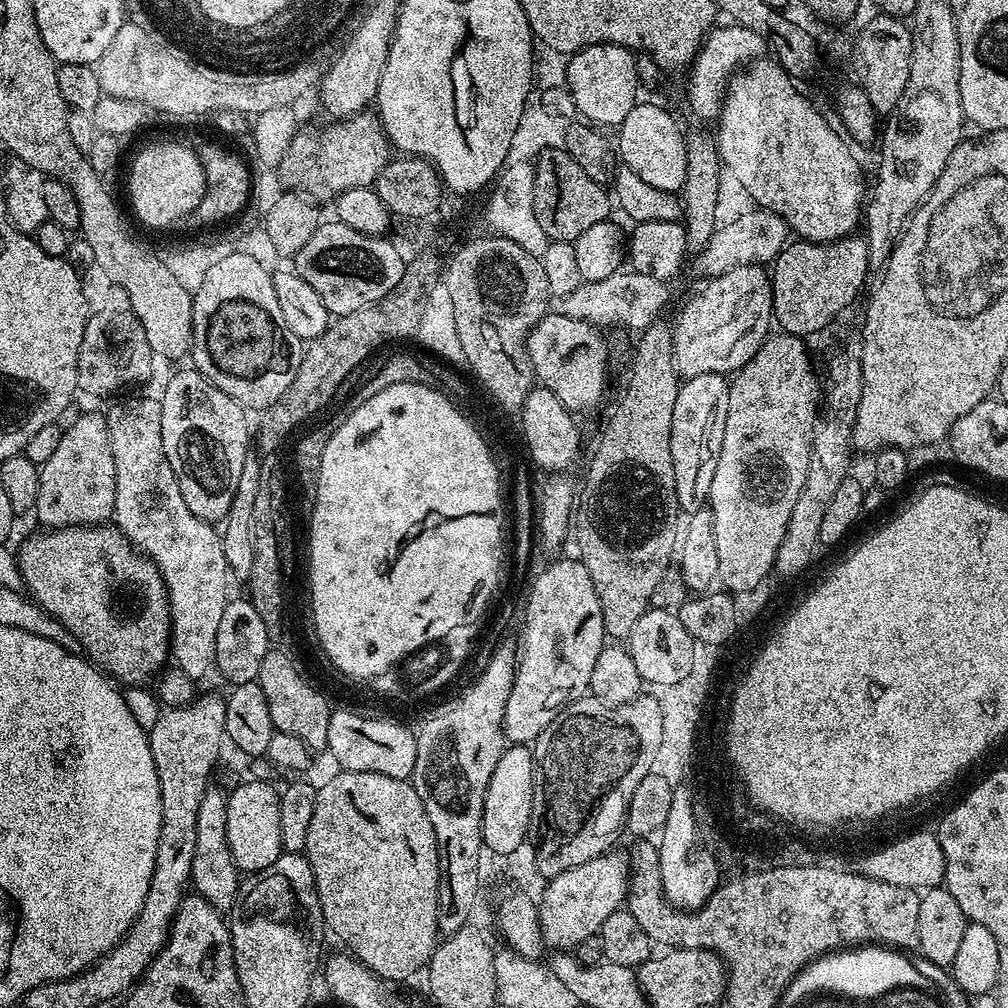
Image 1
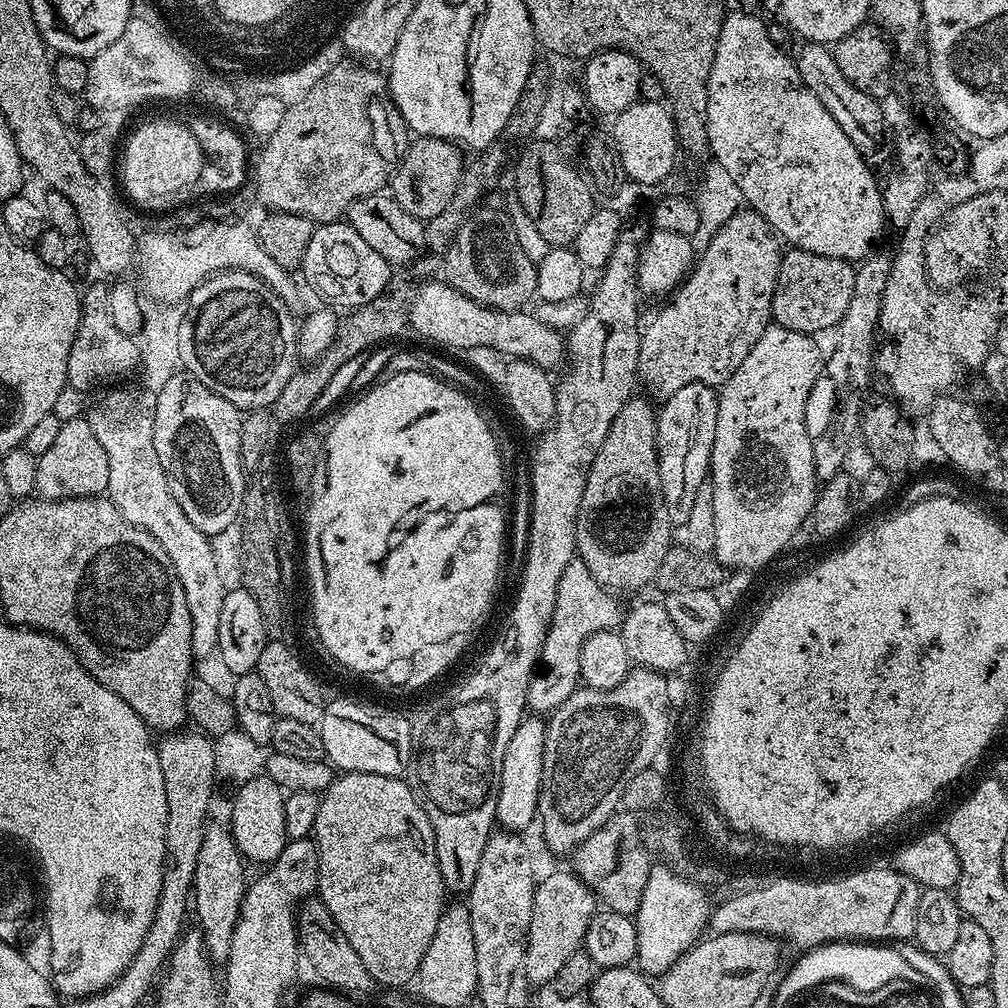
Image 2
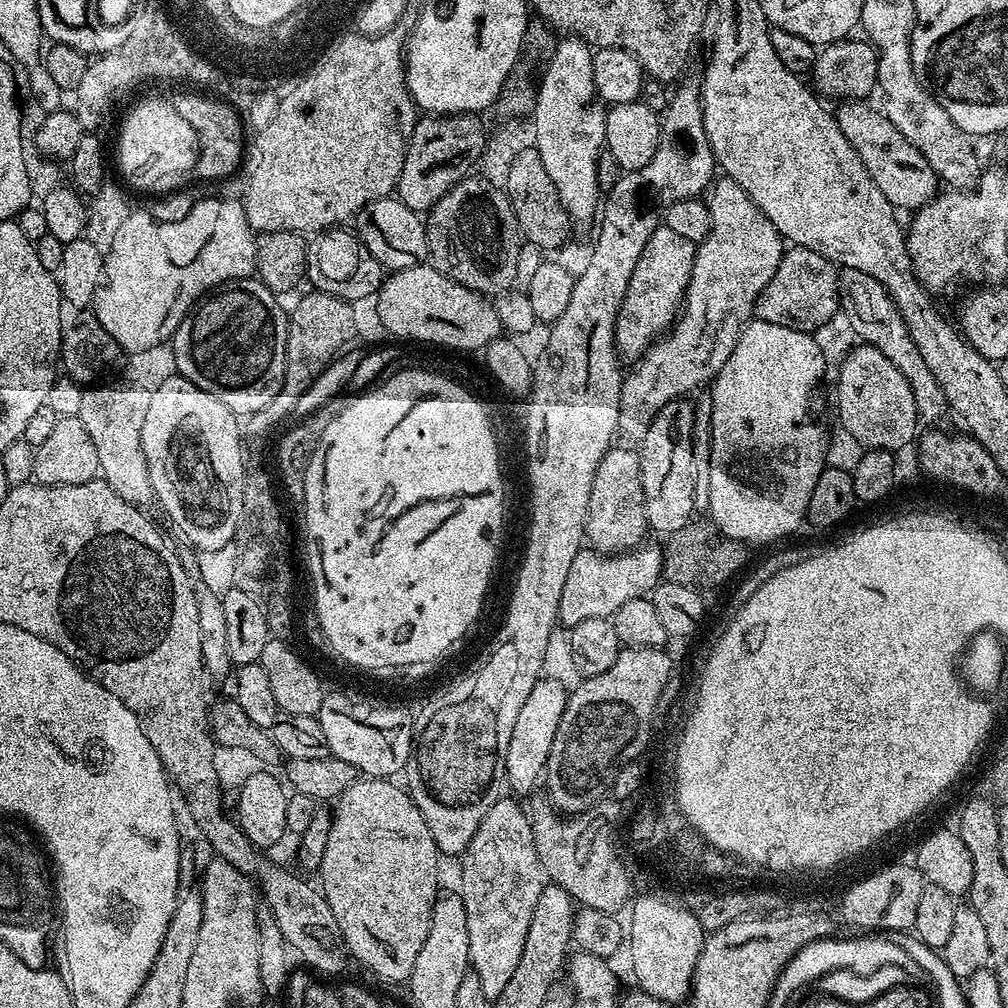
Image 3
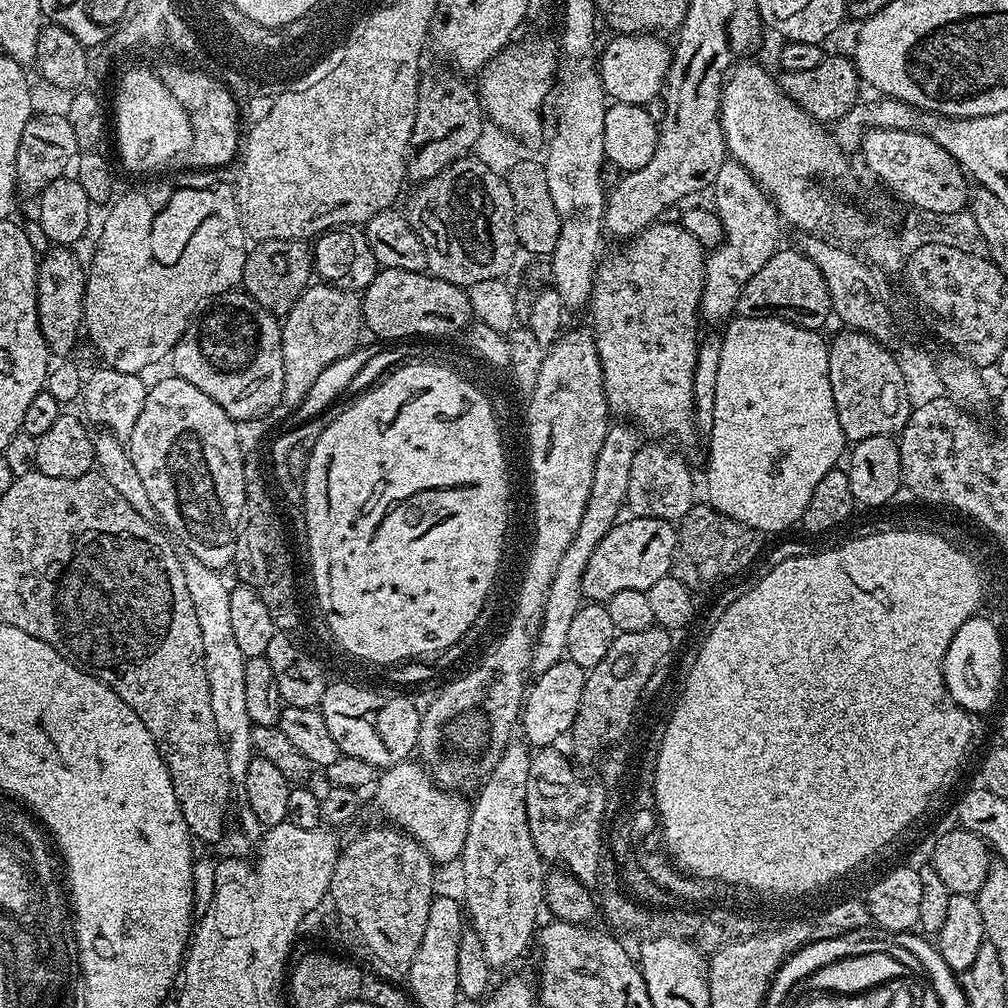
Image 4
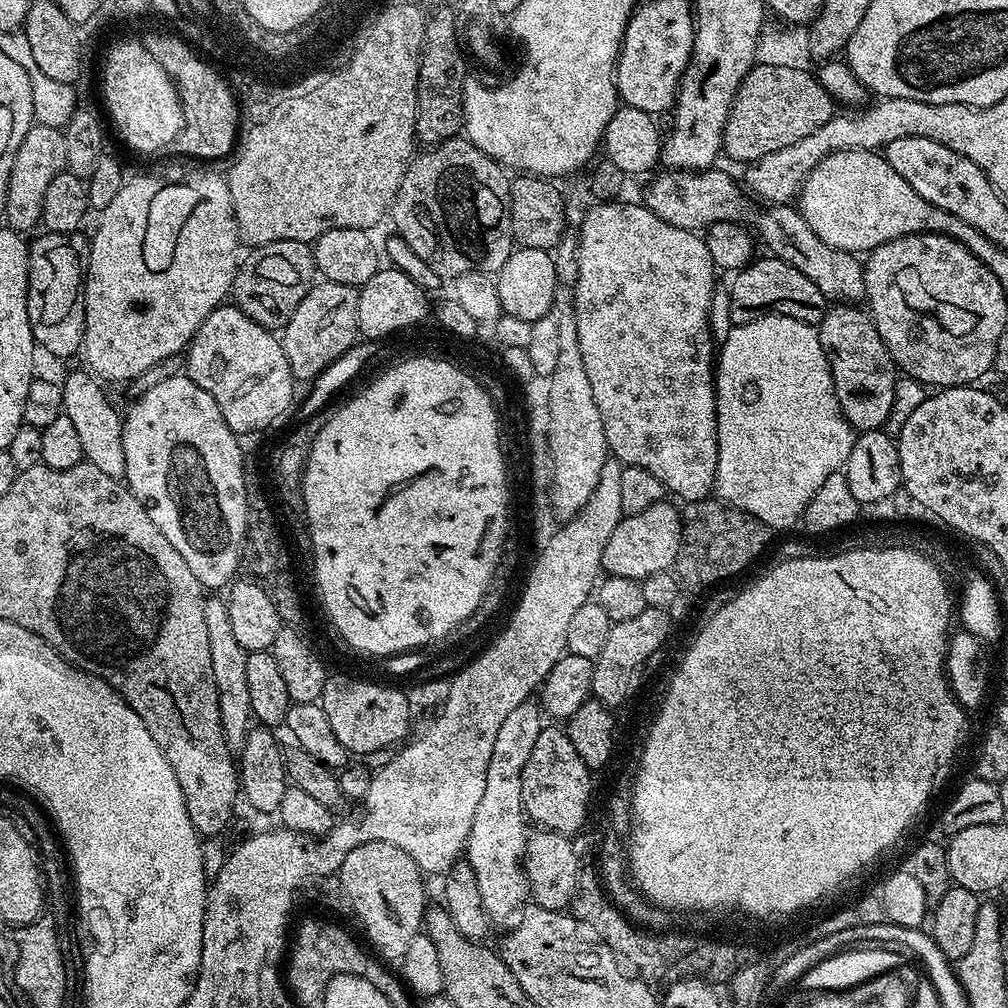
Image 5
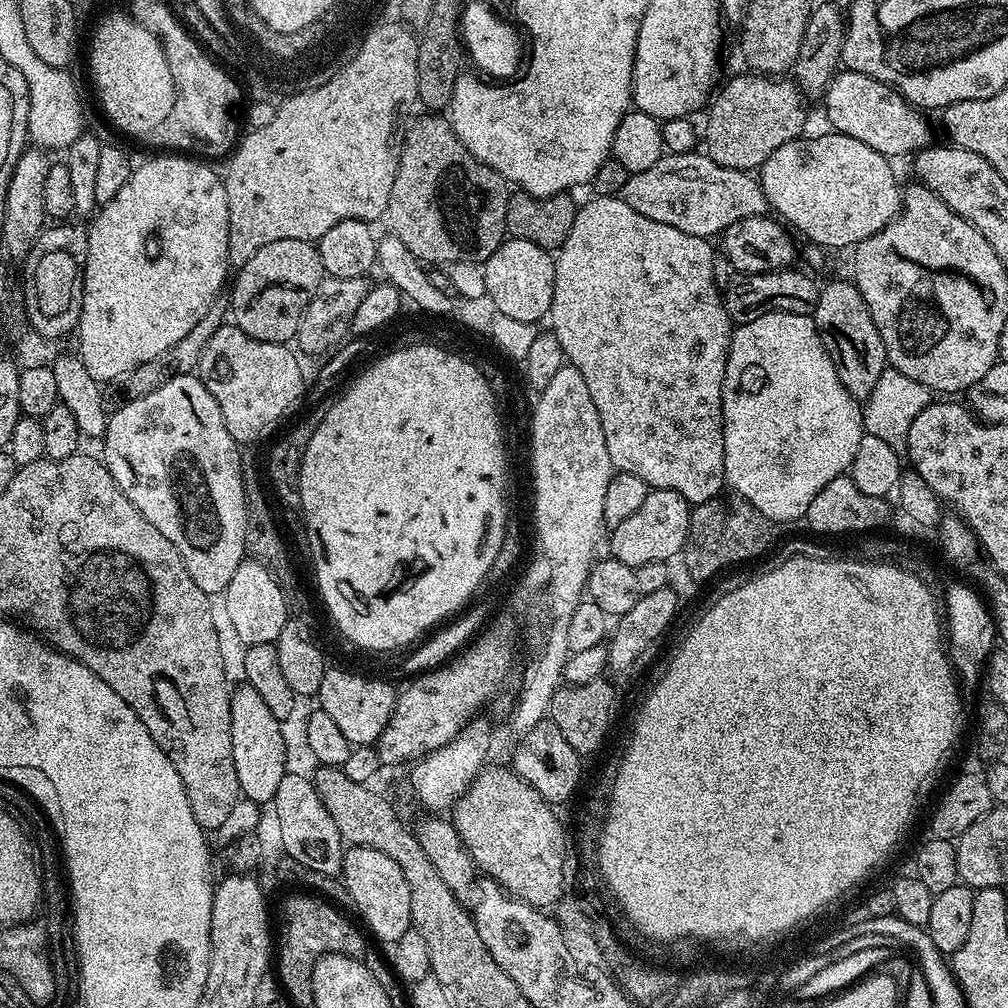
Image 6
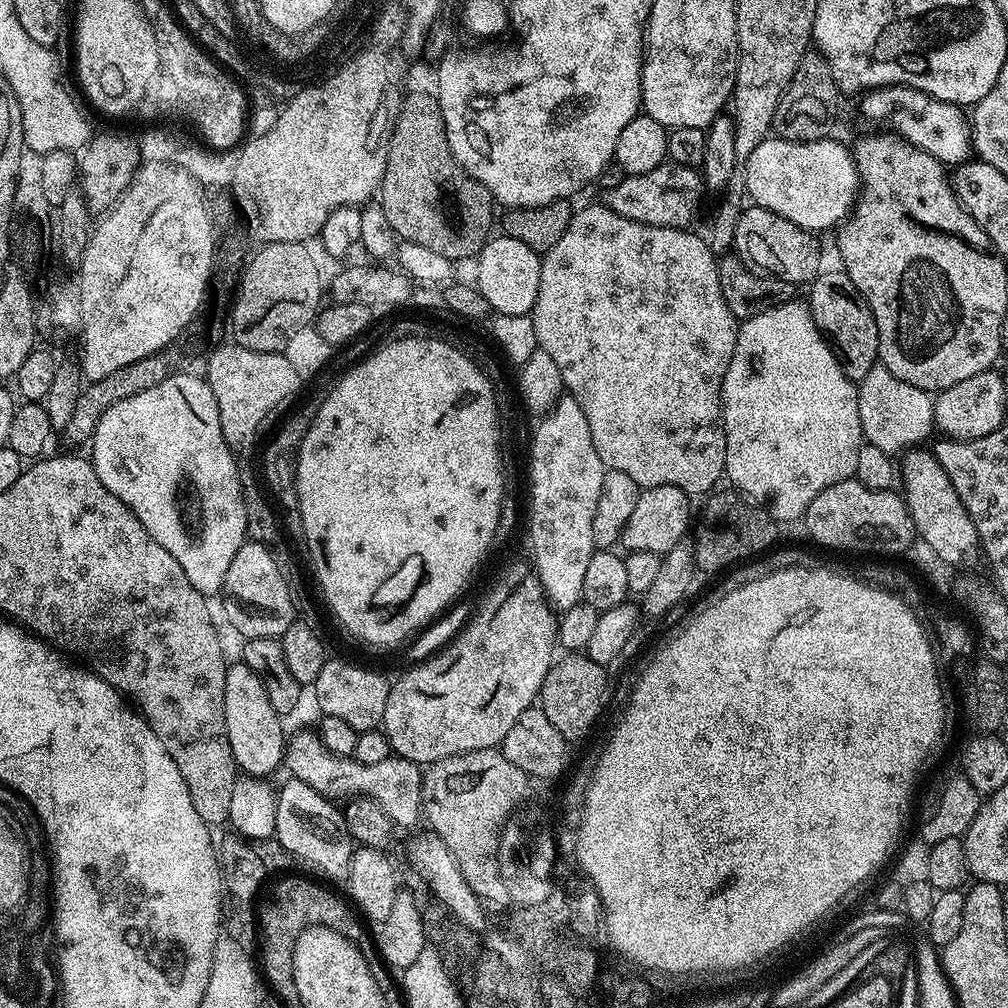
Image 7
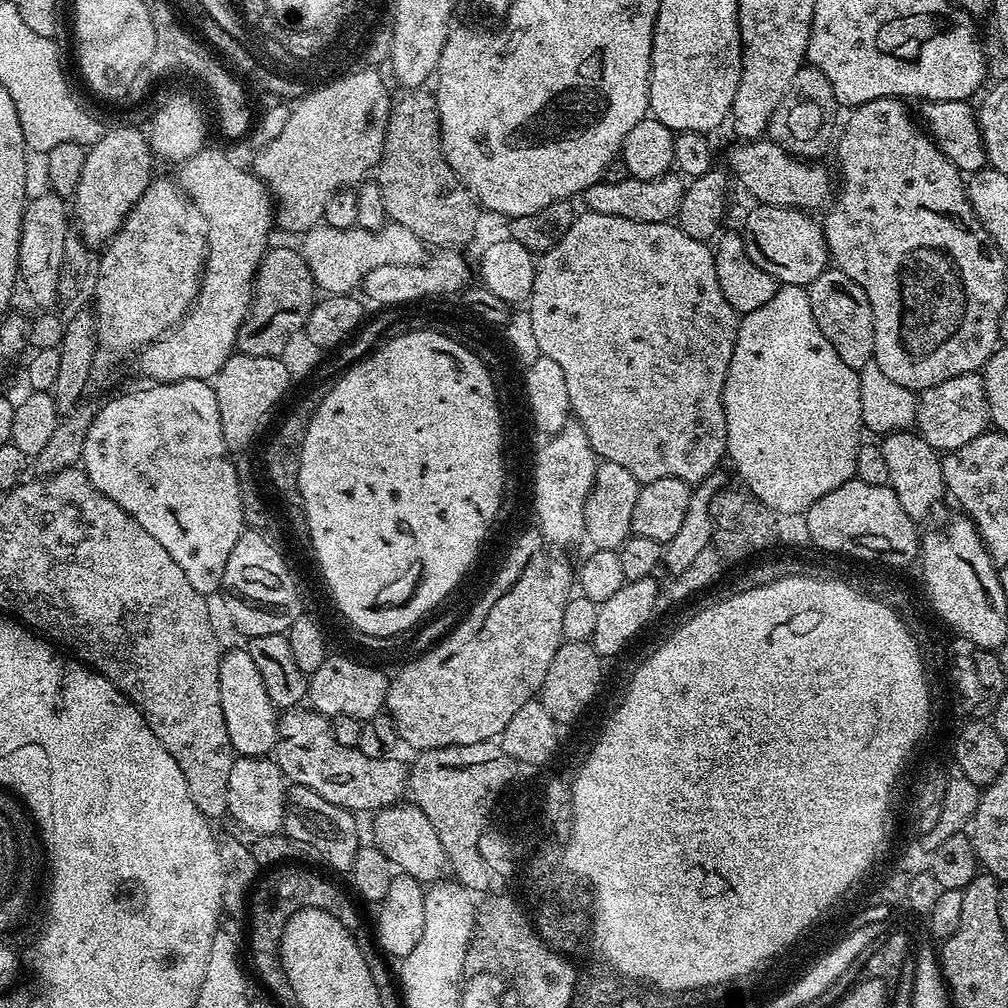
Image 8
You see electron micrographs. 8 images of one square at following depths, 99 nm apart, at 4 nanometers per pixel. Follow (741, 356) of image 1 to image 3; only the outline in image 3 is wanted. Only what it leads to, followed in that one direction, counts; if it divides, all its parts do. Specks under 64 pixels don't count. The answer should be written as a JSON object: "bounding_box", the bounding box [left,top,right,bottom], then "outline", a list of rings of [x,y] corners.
{"bounding_box":[616,178,786,446],"outline":[[[727,178],[717,179],[707,193],[706,203],[708,233],[704,241],[696,245],[694,270],[684,295],[682,311],[667,333],[635,361],[636,373],[633,376],[625,375],[620,386],[620,409],[616,430],[619,439],[628,446],[639,445],[640,441],[646,438],[646,430],[650,430],[662,406],[666,406],[671,400],[687,397],[692,394],[688,392],[702,387],[703,384],[704,387],[711,385],[722,366],[726,366],[726,358],[734,354],[734,346],[738,346],[742,330],[748,325],[749,320],[753,319],[758,294],[762,294],[766,282],[774,278],[774,270],[778,270],[778,262],[782,262],[786,251],[780,231],[773,226],[770,218],[766,218],[766,214],[762,214],[762,210],[758,210],[758,206],[752,204],[746,190],[742,190],[738,182]]]}

